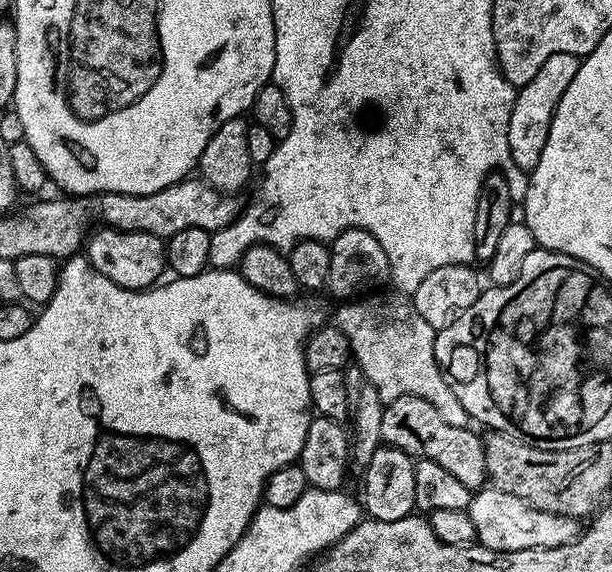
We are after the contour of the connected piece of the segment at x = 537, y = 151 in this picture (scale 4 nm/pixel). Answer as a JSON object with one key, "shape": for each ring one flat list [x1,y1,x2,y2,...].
{"shape":[[554,52,554,56,546,59,546,64,538,68,538,73,530,79,530,84,519,87,515,91,510,112,510,156,512,164,519,170,532,171,542,156,542,148,546,148,546,140,550,136,550,124,554,120,554,112,566,96,566,88,570,88,570,80,578,76,578,68,582,61,581,55,570,52]]}

